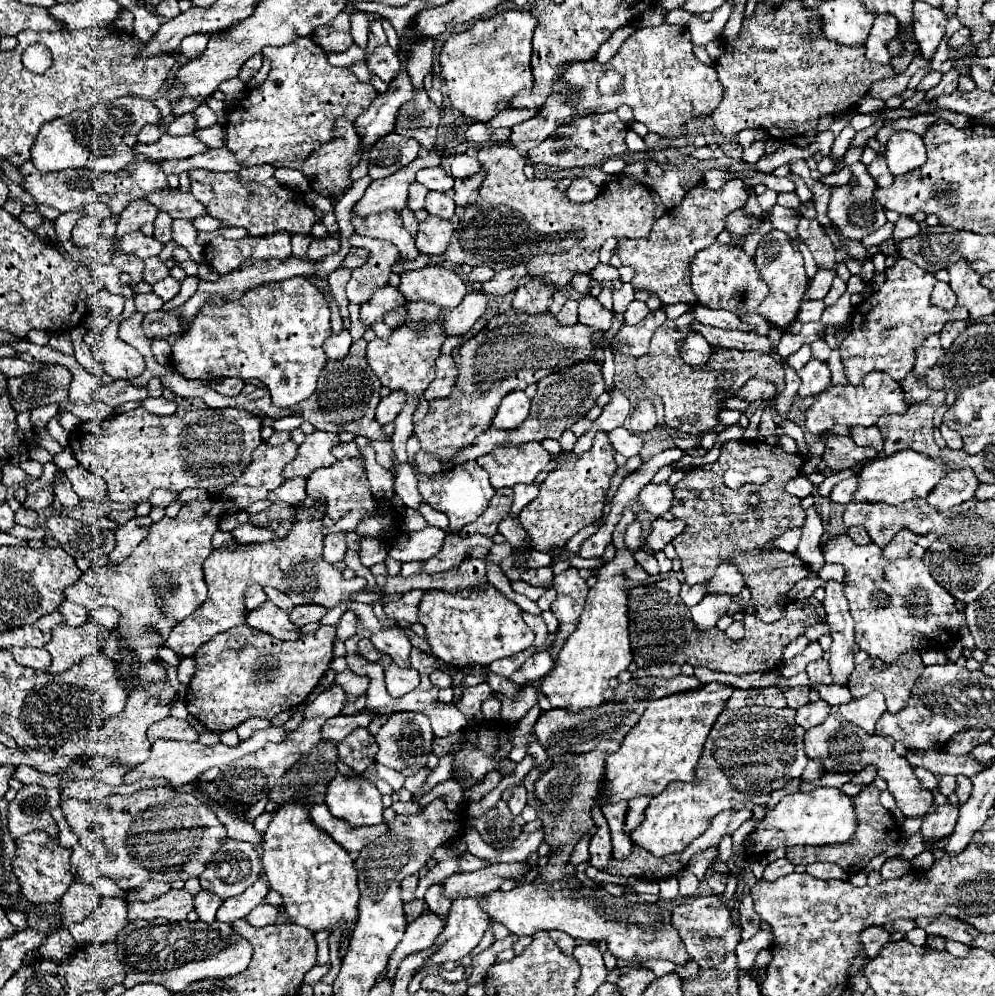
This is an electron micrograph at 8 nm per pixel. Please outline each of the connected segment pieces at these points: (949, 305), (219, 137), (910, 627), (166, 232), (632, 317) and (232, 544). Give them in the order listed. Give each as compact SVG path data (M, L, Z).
M937 281L933 287L933 293L931 293L931 305L941 307L941 309L953 309L957 305L957 297L947 283Z
M215 123L211 127L205 127L205 129L197 129L195 131L195 137L207 145L209 149L215 149L215 147L223 147L225 141L223 141L223 125Z
M837 535L825 547L825 561L841 563L845 567L845 597L849 601L851 617L855 621L855 643L867 651L871 657L879 657L887 663L895 661L901 653L909 649L927 649L937 647L945 649L959 637L959 627L965 623L965 603L957 601L951 593L947 593L929 573L927 565L917 557L907 559L883 559L881 547L875 543L855 545L851 537Z
M159 213L157 219L155 219L155 237L161 241L161 243L169 243L171 241L171 223L173 219L169 217L169 213Z
M633 301L633 303L629 303L629 307L627 307L627 311L625 311L625 323L627 323L627 325L637 325L637 323L643 321L647 315L649 315L647 305L645 305L643 301Z
M217 531L213 535L213 549L237 549L239 547L244 547L243 543L235 541L231 533L225 533L225 531Z

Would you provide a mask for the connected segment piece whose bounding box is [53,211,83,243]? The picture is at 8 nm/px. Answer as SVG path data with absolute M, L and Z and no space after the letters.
M71 211L71 213L61 213L53 223L55 223L55 233L57 233L57 241L63 243L63 241L69 241L71 239L71 231L73 231L73 225L81 219L81 211Z

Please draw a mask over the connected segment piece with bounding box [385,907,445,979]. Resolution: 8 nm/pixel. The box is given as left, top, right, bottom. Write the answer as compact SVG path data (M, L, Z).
M425 907L423 913L421 913L421 917L417 917L417 921L413 921L413 923L407 927L401 943L399 943L399 945L395 947L395 951L391 953L389 965L387 965L387 975L385 975L385 977L387 977L387 979L393 979L399 963L401 963L407 955L411 955L411 953L415 953L415 951L421 951L421 949L425 949L425 947L431 947L431 943L439 937L439 933L443 931L443 927L445 927L445 921L443 921L439 915L435 915L429 907Z

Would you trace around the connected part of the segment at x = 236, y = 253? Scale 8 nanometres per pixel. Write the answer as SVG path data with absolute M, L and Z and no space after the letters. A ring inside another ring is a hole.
M275 233L265 237L243 237L243 239L225 239L215 237L205 245L205 261L219 273L231 273L247 259L287 259L291 255L291 235Z

